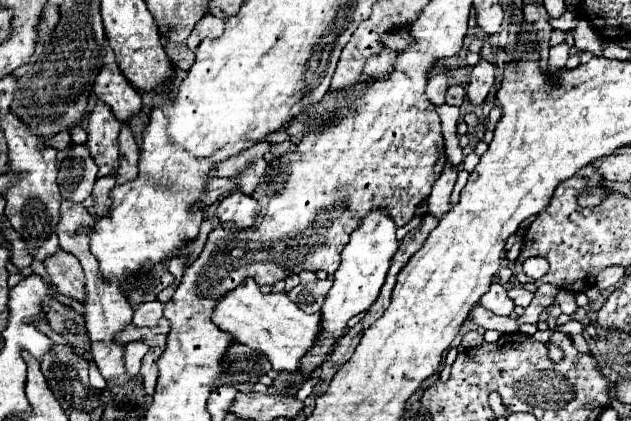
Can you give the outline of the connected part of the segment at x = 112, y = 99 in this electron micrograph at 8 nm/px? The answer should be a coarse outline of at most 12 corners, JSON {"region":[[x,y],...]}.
{"region":[[116,63],[100,69],[94,93],[120,121],[142,109]]}

